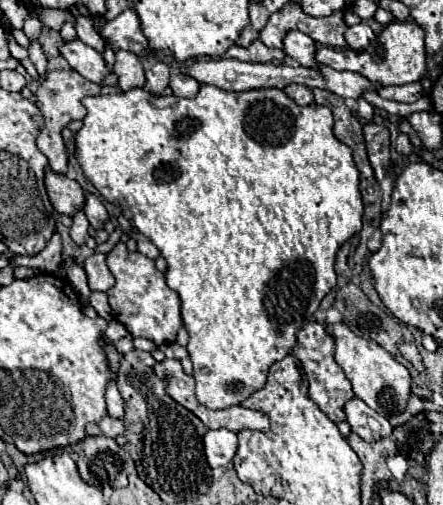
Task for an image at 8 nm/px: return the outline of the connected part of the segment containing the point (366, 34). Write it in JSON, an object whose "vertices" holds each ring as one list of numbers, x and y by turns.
{"vertices":[[358,23,358,25,348,27,346,33,344,33,344,37,346,37,348,47,354,49,354,51,358,51,358,49,364,49,376,35,374,35,374,31,366,23]]}

